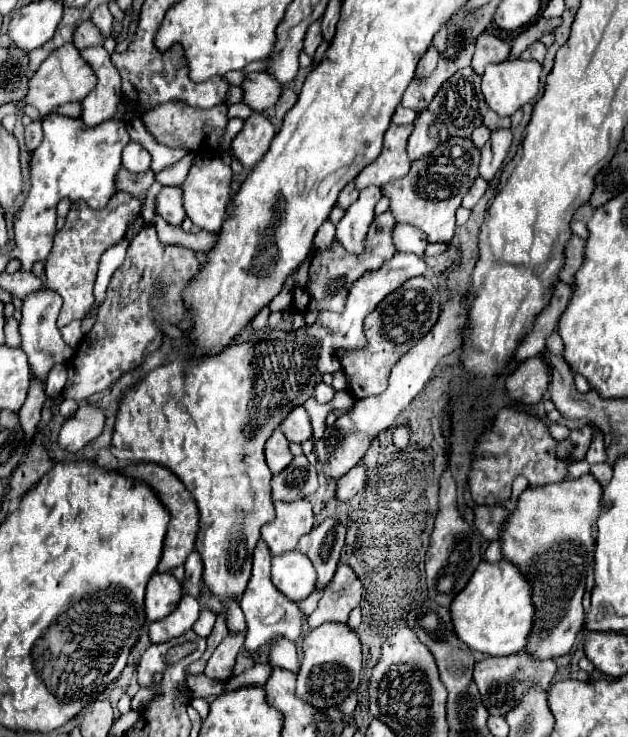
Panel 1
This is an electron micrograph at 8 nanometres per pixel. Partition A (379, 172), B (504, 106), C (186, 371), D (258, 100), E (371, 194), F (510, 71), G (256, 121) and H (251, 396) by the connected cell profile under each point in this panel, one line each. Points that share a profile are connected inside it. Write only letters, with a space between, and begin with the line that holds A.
A
B F
C H
D
E
G

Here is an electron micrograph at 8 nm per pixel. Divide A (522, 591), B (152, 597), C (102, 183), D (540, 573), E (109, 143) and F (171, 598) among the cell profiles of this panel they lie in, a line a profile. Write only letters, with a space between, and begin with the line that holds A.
A
B F
C E
D

